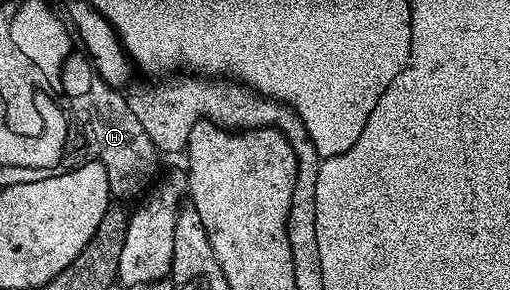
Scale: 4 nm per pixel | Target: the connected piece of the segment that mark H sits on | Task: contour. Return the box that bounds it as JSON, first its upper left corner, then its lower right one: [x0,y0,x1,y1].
[66,60,159,201]

